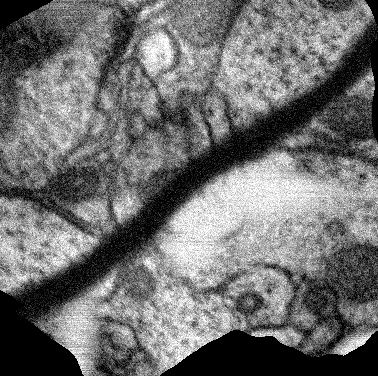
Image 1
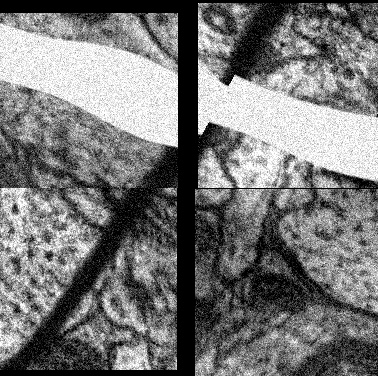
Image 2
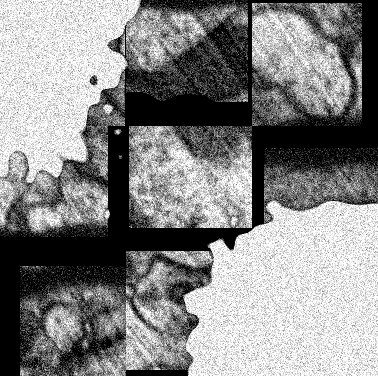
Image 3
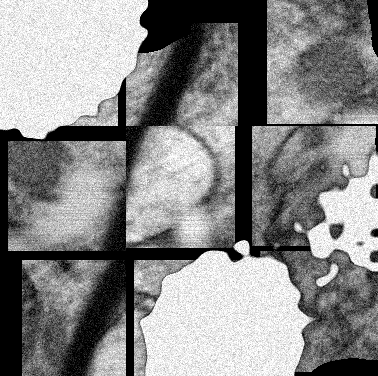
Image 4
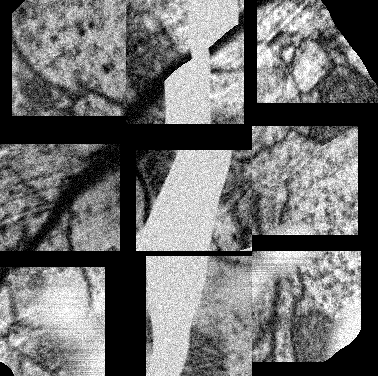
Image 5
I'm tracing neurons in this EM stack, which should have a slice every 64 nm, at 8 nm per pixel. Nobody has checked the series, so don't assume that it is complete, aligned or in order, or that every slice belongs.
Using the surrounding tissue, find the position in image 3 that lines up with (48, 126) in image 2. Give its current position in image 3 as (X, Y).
(179, 219)

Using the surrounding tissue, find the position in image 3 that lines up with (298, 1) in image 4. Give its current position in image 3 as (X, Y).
(141, 152)

